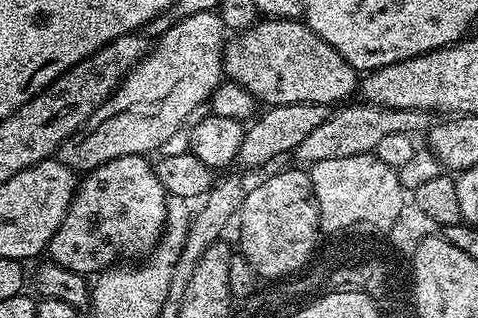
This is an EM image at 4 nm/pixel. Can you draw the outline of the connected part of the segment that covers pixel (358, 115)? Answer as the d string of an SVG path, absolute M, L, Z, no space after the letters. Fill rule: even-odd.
M366 102L348 103L339 106L328 115L321 126L309 130L293 153L294 159L303 166L321 162L325 158L349 158L353 154L374 153L378 144L386 142L390 136L403 136L406 132L426 133L433 123L432 113L417 110L393 110L385 106L377 106ZM347 107L348 108L343 108ZM336 111L336 112L335 112Z

